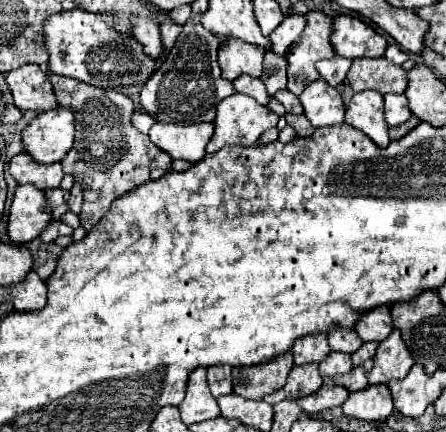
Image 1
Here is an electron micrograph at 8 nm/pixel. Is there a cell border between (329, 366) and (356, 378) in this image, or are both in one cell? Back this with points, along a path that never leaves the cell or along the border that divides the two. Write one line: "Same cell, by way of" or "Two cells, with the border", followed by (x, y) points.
Two cells, with the border (333, 379), (336, 376), (339, 376), (340, 374), (347, 374), (348, 372), (350, 372), (350, 370), (352, 370), (353, 366)

